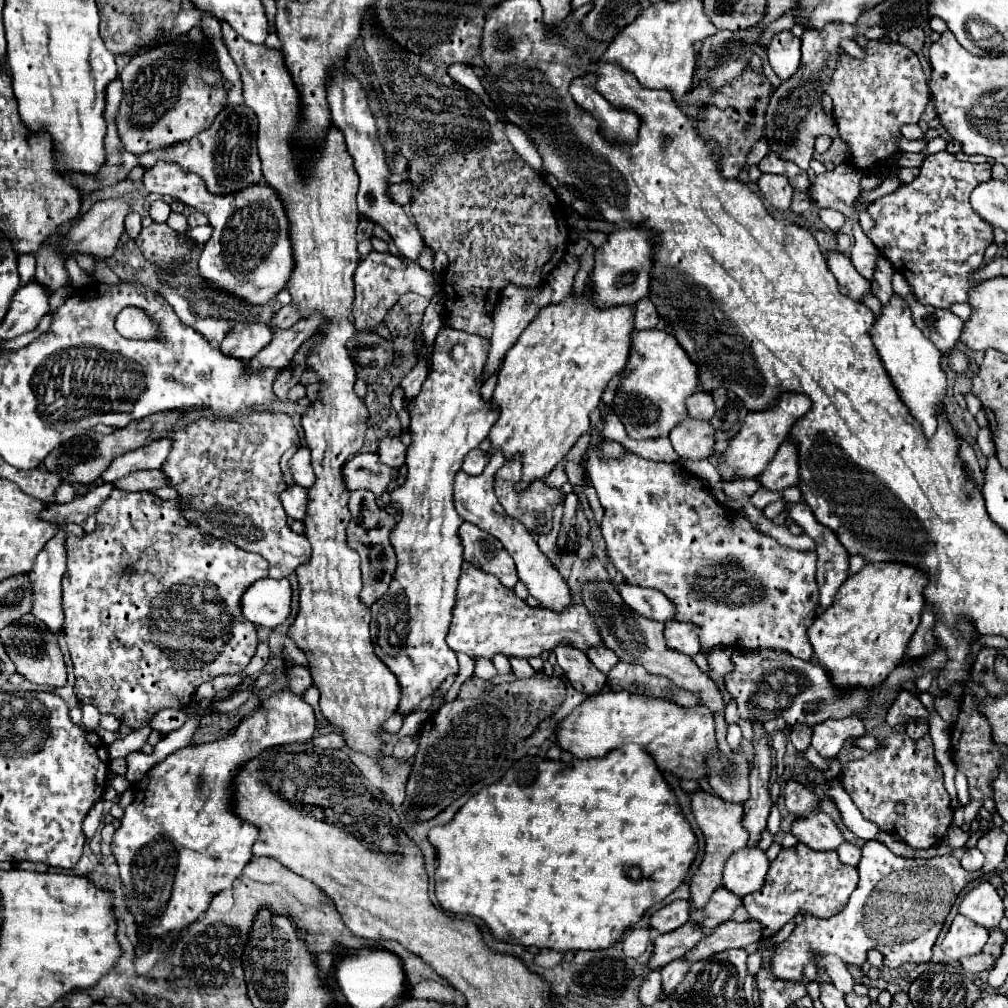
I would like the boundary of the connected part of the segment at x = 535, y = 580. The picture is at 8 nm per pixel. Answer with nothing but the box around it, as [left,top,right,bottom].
[454,451,574,613]

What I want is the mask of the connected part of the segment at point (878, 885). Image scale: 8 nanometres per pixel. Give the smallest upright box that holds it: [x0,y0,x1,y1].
[770,841,980,983]

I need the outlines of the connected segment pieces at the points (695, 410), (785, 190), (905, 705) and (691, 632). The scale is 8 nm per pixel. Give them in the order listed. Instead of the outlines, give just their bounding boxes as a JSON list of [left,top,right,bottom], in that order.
[[688,391,716,423],[758,173,794,211],[886,691,930,727],[664,621,700,657]]

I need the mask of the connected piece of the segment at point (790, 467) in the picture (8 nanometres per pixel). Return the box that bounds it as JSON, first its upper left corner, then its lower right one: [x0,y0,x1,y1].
[758,439,800,491]

